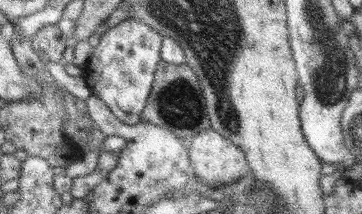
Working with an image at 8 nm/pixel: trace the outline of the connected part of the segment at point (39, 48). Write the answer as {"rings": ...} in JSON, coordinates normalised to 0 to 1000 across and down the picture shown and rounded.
{"rings":[[[122,117],[86,168],[91,243],[119,290],[174,290],[171,248],[180,220],[180,168],[155,117]]]}

